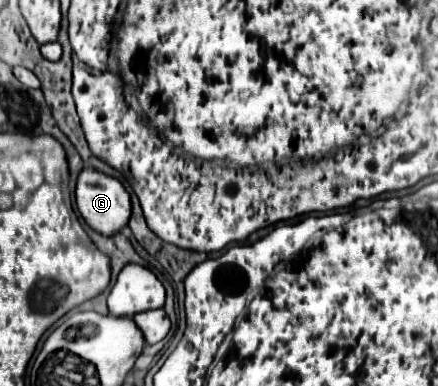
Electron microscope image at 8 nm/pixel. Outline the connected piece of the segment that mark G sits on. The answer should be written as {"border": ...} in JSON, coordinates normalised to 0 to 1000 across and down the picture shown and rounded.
{"border":[[[189,438],[176,464],[171,513],[178,547],[199,573],[199,583],[240,614],[267,609],[281,593],[281,583],[295,578],[299,516],[295,516],[295,500],[281,490],[281,479],[263,459],[235,453],[217,438]]]}

